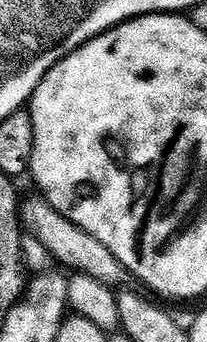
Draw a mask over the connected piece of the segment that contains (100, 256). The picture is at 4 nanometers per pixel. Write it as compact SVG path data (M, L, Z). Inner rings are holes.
M35 197L36 199L23 200L19 208L18 215L23 226L32 230L31 238L36 240L48 251L51 258L59 264L61 268L73 267L73 272L84 272L90 278L97 279L100 283L111 289L124 289L129 286L128 282L133 282L134 276L124 268L122 264L106 249L106 245L96 240L86 233L78 225L72 224L62 215L59 207L51 207L47 199ZM28 226L28 227L27 227Z

